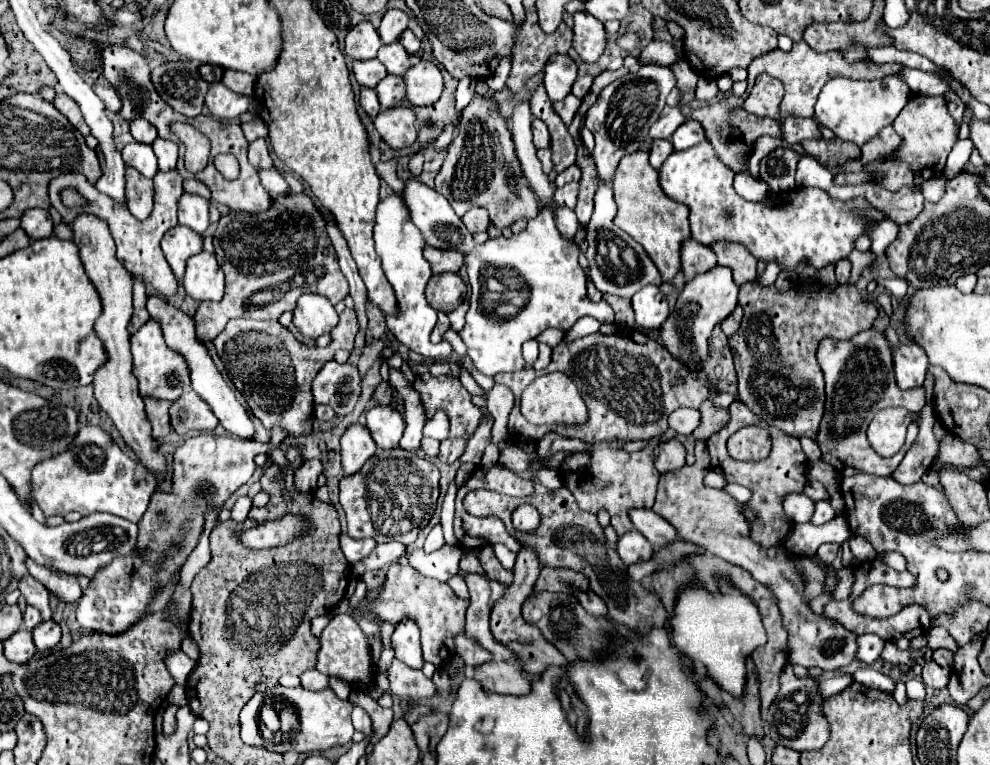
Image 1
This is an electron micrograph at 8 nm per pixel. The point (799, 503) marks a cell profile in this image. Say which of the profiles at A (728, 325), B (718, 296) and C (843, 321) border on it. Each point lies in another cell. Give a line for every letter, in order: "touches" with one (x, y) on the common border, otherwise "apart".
A: apart
B: apart
C: apart

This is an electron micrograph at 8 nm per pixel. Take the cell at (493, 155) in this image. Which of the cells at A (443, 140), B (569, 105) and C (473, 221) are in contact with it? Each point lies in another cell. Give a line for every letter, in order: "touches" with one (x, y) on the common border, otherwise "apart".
A: touches (453, 135)
B: apart
C: touches (481, 207)

